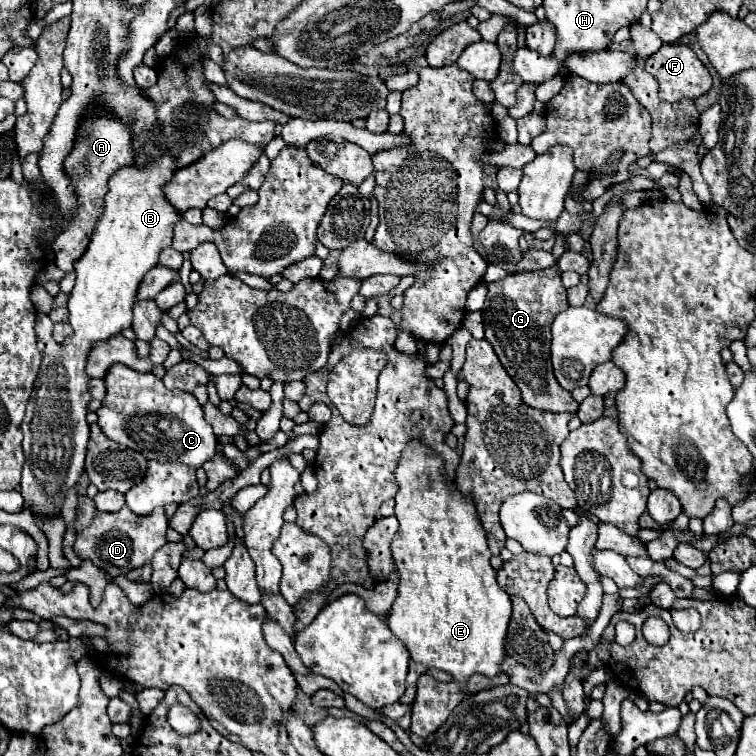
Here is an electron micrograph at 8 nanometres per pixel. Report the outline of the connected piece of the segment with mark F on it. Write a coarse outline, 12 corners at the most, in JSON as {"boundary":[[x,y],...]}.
{"boundary":[[662,44],[644,62],[664,102],[696,100],[712,76],[692,48]]}

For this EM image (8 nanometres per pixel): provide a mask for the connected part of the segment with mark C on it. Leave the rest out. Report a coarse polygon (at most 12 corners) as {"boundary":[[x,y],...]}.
{"boundary":[[108,368],[108,438],[200,468],[218,442],[194,396]]}

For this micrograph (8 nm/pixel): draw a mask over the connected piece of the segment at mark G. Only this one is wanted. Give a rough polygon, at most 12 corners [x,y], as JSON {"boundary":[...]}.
{"boundary":[[557,262],[490,282],[486,340],[524,404],[578,402],[556,382],[550,324],[568,308]]}

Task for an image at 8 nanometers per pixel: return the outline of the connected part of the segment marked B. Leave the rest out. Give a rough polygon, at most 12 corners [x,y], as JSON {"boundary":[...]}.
{"boundary":[[126,166],[46,348],[22,422],[20,492],[54,518],[84,470],[92,344],[132,324],[180,220],[176,166]]}

